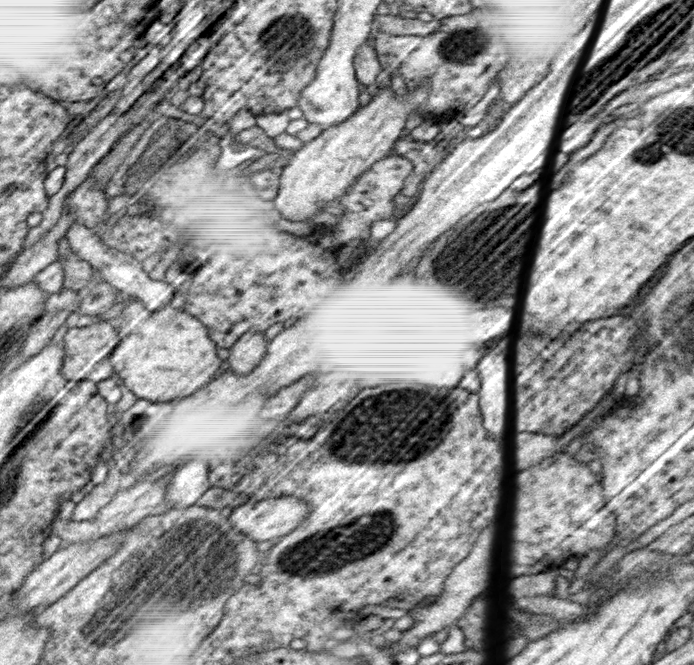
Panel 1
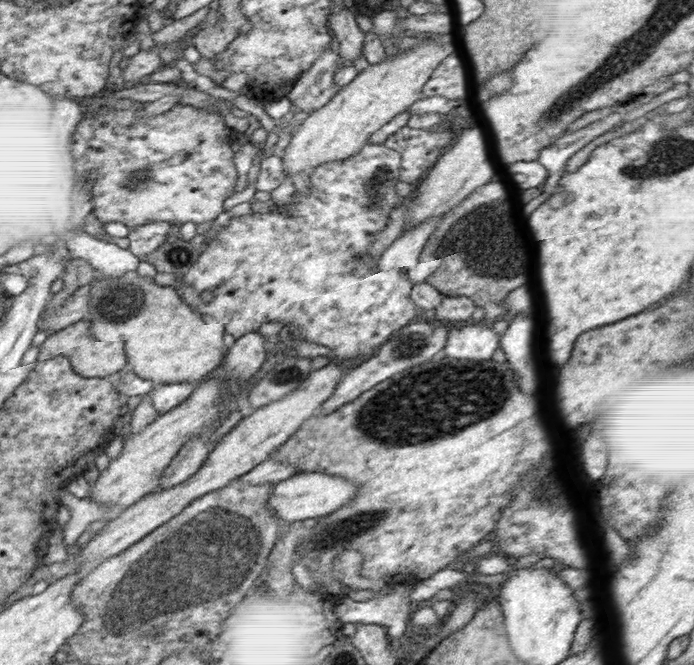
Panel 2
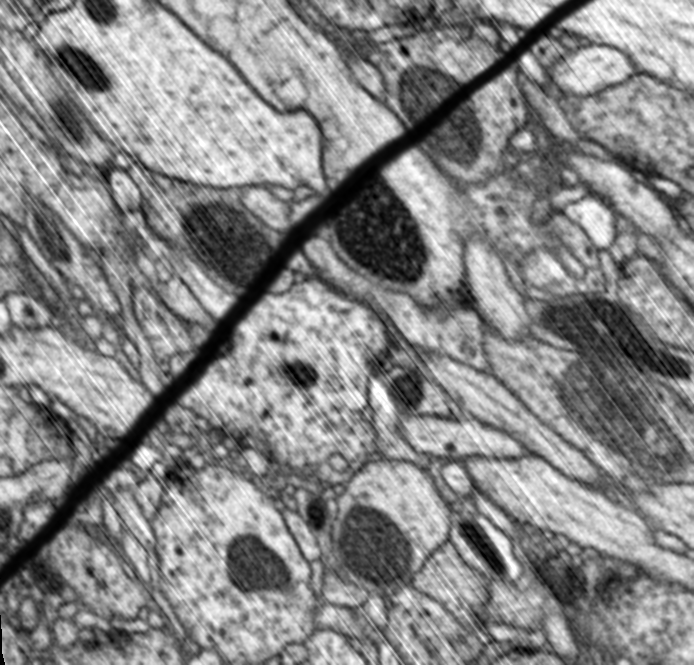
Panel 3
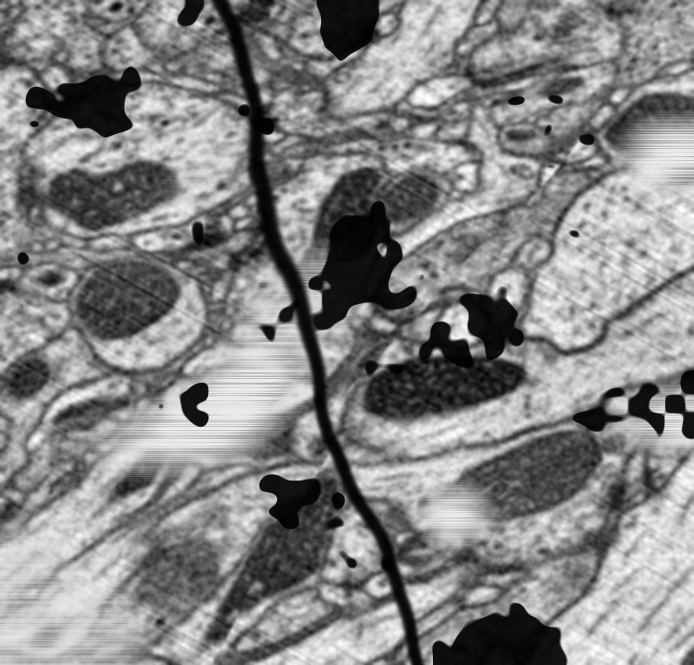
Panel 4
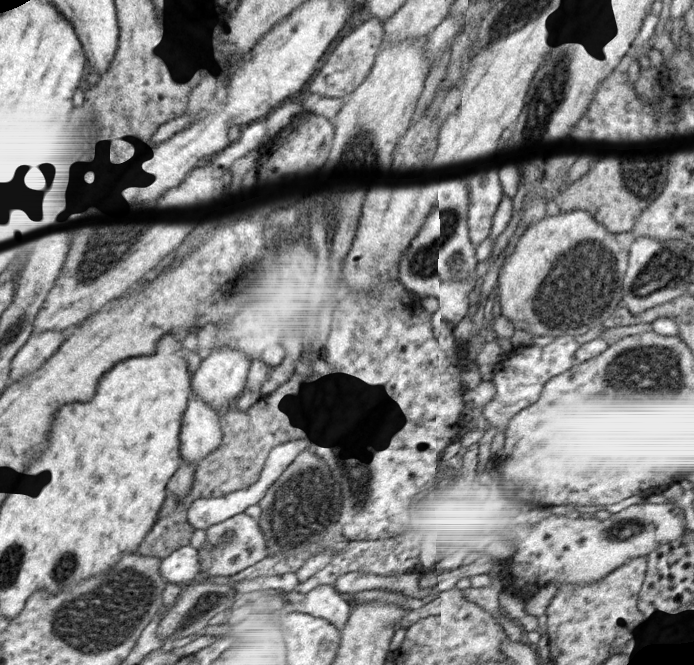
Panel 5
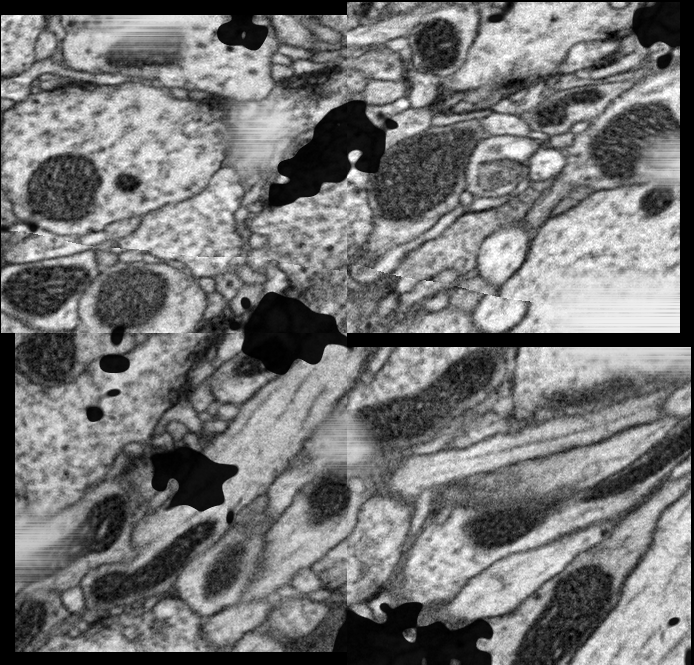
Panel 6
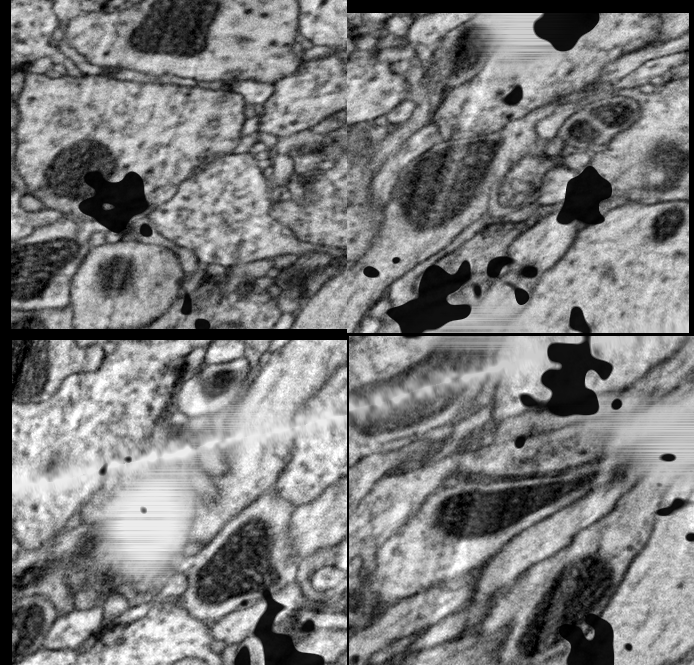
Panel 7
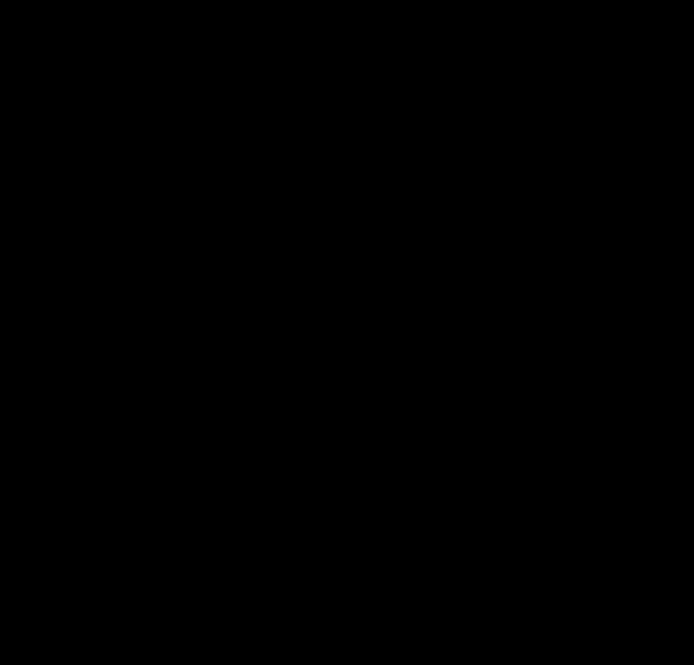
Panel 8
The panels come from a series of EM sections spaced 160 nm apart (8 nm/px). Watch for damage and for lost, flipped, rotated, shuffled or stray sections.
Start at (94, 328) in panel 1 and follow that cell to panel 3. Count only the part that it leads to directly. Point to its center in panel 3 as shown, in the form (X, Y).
(461, 588)

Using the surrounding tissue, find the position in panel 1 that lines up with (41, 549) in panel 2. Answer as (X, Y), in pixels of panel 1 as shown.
(30, 555)

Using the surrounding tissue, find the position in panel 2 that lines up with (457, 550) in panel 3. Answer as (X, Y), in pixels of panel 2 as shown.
(115, 365)

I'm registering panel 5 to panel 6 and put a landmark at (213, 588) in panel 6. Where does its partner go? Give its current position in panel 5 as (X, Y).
(430, 69)

